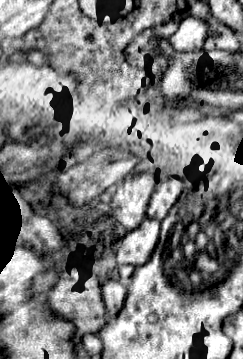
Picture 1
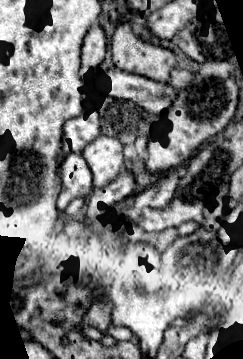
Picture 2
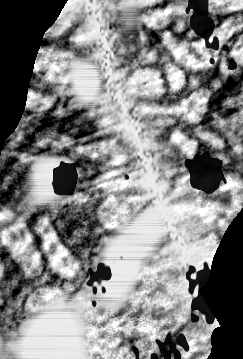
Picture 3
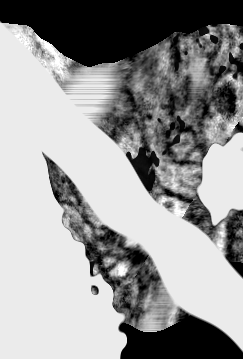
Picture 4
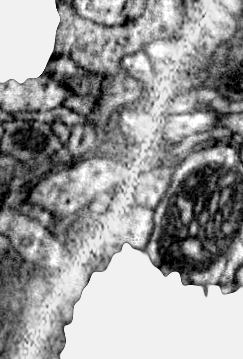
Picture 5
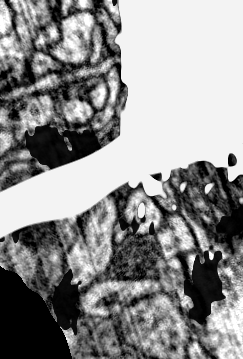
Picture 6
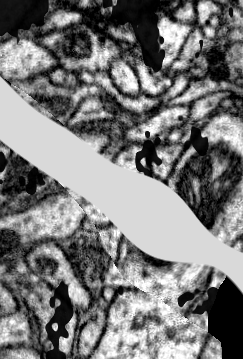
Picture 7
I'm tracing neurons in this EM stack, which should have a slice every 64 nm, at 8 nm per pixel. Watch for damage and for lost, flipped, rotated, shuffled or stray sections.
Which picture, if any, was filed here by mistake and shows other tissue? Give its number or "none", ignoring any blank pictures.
none

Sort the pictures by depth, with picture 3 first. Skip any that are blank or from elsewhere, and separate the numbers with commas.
3, 2, 7, 6, 5, 1, 4

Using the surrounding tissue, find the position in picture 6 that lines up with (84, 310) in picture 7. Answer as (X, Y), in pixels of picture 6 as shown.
(168, 287)

